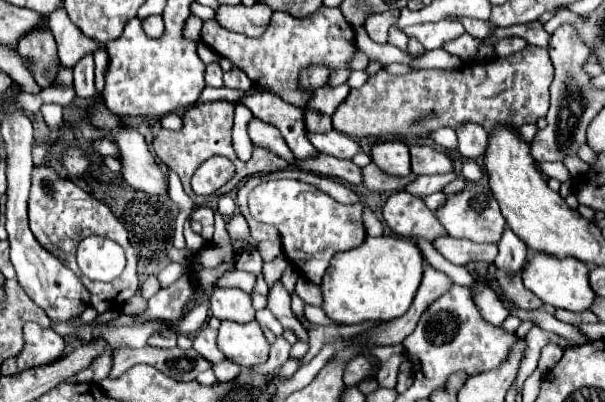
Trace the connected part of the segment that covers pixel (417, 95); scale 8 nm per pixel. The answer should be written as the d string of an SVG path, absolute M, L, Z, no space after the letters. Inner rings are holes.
M526 46L522 52L492 62L468 62L458 70L410 70L408 74L396 76L382 68L362 88L350 90L348 98L332 116L334 130L356 140L424 140L438 128L456 128L474 122L490 136L498 126L512 128L514 124L520 128L546 116L552 78L554 66L548 48L538 46Z

